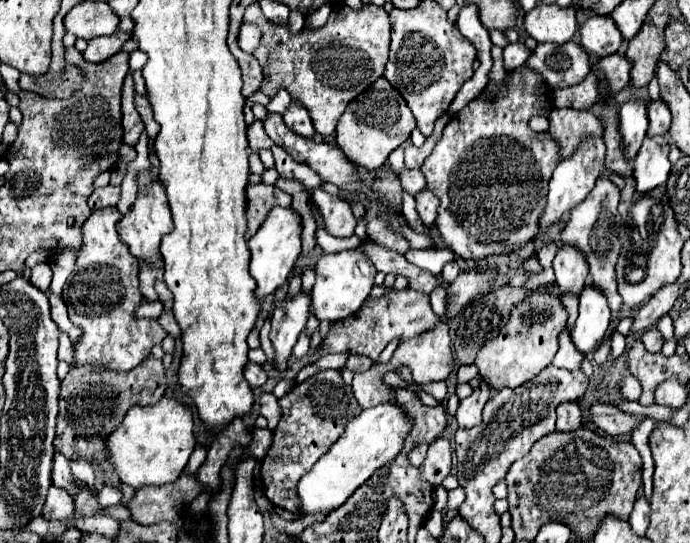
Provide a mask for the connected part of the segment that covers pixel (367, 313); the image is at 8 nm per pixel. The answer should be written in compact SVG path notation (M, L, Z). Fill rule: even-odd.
M394 289L390 293L384 293L380 299L366 299L356 315L330 325L330 331L324 337L322 347L320 347L322 353L310 355L310 363L316 363L326 353L352 353L352 355L358 353L358 355L370 357L376 363L384 347L394 337L410 339L418 333L432 329L436 323L440 323L440 319L432 313L426 293L420 293L414 289L402 289L402 291Z

